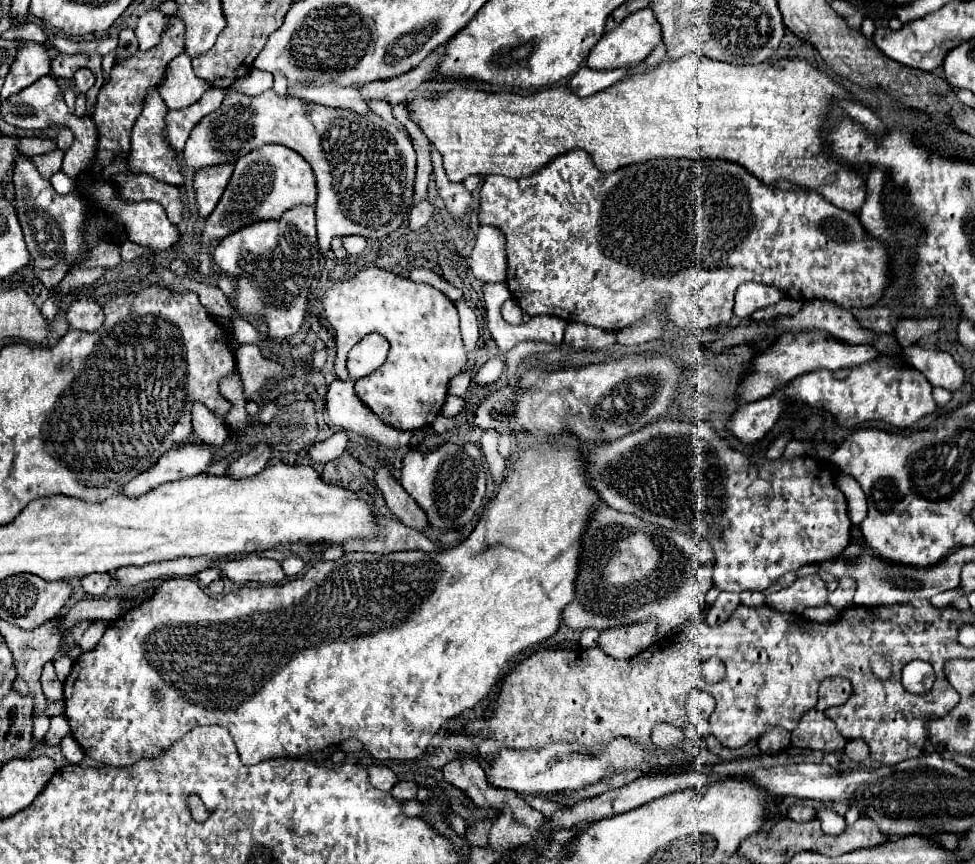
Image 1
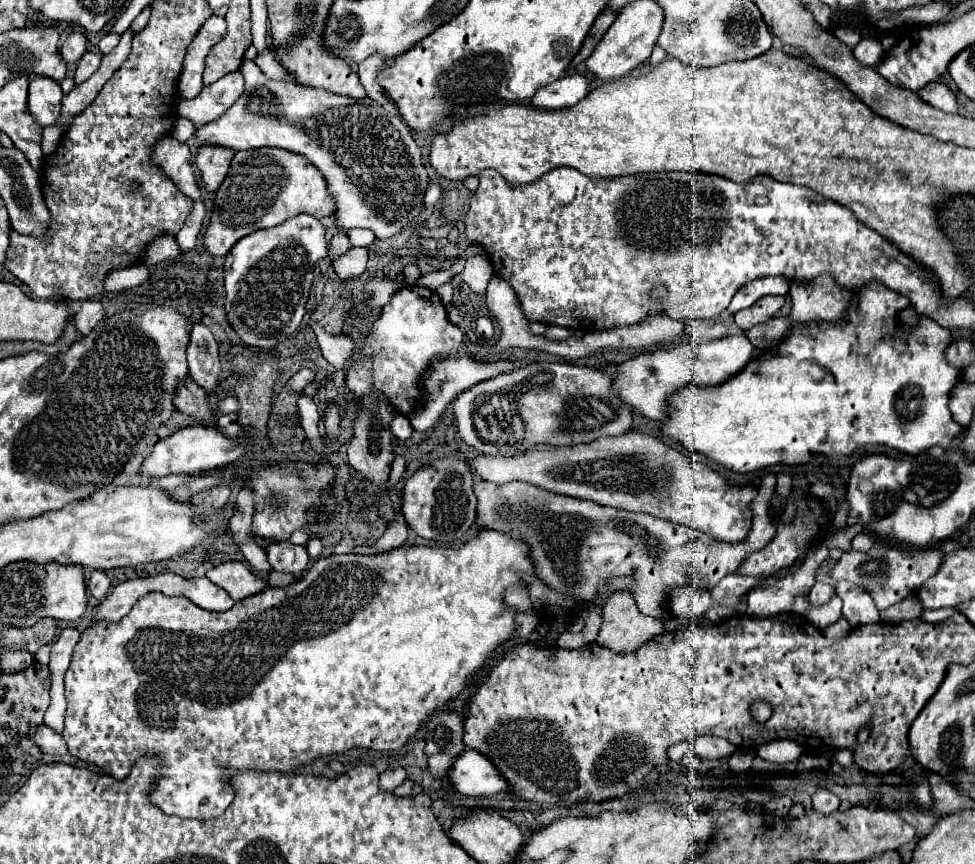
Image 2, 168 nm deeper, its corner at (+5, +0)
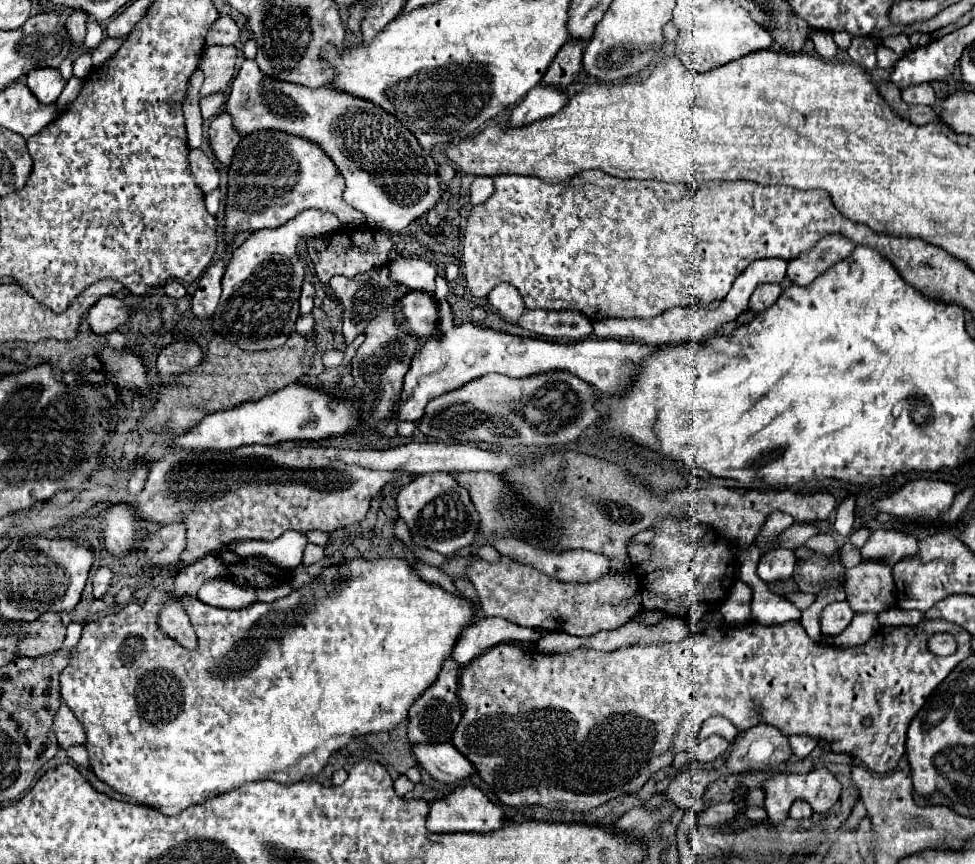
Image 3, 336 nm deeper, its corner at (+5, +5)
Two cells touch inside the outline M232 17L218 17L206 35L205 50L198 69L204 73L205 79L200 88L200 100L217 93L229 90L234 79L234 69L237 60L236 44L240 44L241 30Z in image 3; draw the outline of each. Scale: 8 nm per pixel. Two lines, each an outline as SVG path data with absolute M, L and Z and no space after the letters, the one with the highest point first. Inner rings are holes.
M218 17L206 35L205 46L240 44L241 30L232 17Z
M211 45L205 46L202 59L198 69L204 73L205 79L200 88L200 100L217 93L229 90L231 82L234 79L234 69L236 66L237 52L236 48L231 45Z

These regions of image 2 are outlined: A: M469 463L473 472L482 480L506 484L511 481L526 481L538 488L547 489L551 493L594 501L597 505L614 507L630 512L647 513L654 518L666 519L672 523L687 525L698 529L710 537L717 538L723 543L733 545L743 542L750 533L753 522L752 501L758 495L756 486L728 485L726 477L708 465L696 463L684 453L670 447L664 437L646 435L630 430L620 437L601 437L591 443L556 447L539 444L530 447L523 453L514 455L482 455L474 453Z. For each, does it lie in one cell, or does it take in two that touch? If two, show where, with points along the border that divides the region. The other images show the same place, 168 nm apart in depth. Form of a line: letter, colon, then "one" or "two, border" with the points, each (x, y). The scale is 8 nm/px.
A: one

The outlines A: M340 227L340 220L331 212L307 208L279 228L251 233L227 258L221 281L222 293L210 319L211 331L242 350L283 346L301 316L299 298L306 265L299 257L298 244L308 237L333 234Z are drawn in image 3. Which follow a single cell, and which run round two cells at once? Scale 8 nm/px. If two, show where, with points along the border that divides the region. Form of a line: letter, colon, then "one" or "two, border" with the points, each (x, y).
A: one

